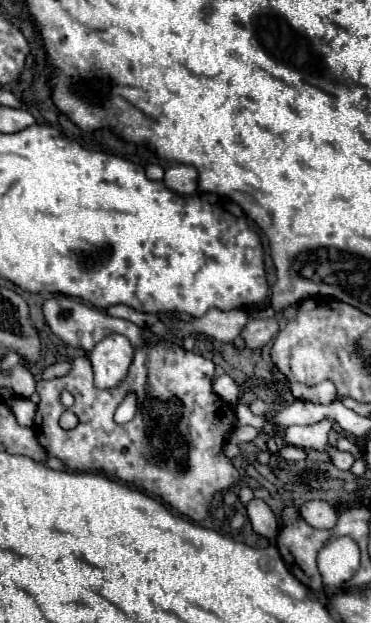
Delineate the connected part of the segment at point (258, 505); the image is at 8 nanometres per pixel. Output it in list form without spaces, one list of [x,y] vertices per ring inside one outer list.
[[[252,499],[248,505],[246,505],[246,511],[248,511],[248,517],[252,521],[252,527],[258,535],[270,539],[270,543],[276,541],[276,535],[278,535],[278,521],[274,517],[274,513],[270,511],[270,507],[262,501],[262,499]]]

